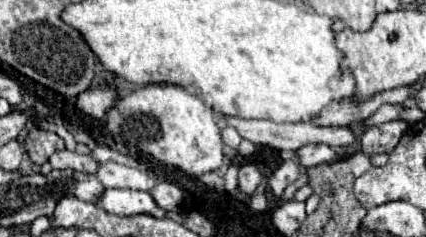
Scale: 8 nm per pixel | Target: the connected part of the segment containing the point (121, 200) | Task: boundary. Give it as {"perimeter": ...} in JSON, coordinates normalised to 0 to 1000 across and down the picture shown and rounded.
{"perimeter":[[[246,797],[242,823],[223,848],[223,865],[265,907],[326,907],[326,899],[350,899],[364,916],[387,907],[387,890],[369,873],[369,857],[345,806]]]}

